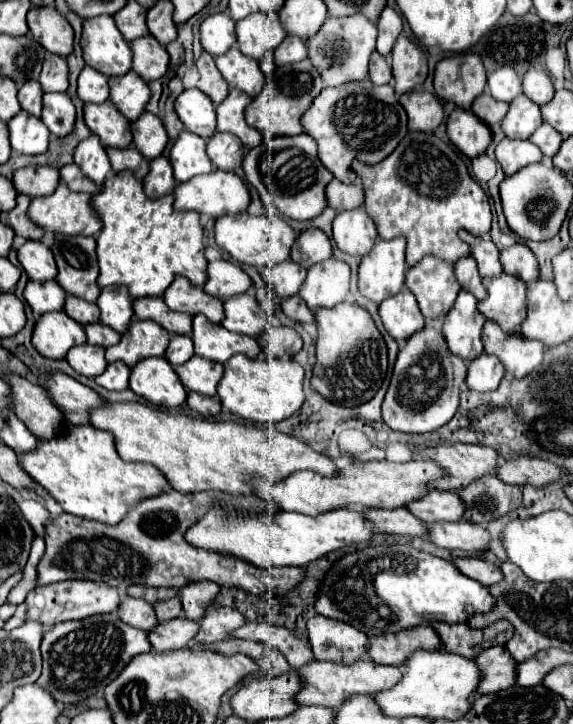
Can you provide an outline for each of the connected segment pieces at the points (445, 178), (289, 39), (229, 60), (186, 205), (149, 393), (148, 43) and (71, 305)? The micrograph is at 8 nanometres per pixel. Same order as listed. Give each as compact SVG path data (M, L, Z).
M408 132L388 158L372 166L364 162L352 162L352 170L362 178L366 192L364 206L372 216L372 220L376 222L380 238L392 240L396 236L404 236L408 240L408 250L406 250L408 266L414 266L426 254L434 254L440 256L442 260L456 262L458 258L470 254L468 244L462 242L458 236L460 228L468 230L474 236L484 236L490 230L492 212L486 192L470 178L468 168L462 162L460 154L454 150L454 146L440 140L432 132Z
M286 36L284 42L274 50L274 56L276 56L276 64L278 64L278 66L304 60L304 58L306 58L304 40L300 40L300 38L296 38L296 36Z
M232 46L226 54L218 56L218 58L216 58L216 66L218 66L220 74L224 76L224 80L228 82L228 94L230 94L230 90L242 90L242 92L246 92L246 94L252 94L252 98L254 98L254 96L260 94L260 90L262 90L264 84L266 84L266 74L260 70L260 62L256 62L254 58L244 56L244 54L238 50L238 46Z
M214 170L212 174L202 174L196 176L184 184L180 184L174 192L174 208L176 210L194 210L198 214L206 214L210 218L220 218L224 214L242 214L250 206L250 192L246 184L232 172L224 170Z
M162 356L140 360L132 368L130 388L148 402L164 408L180 406L188 394L170 362Z
M142 36L130 42L130 46L134 52L132 70L136 70L146 82L158 80L166 74L170 58L168 58L166 48L160 42L156 42L156 38Z
M74 296L66 298L64 312L80 324L92 324L100 320L100 308L96 306L96 302L88 302L88 300L74 298Z

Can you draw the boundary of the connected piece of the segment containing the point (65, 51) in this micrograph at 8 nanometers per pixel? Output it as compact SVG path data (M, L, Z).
M30 8L28 28L36 42L40 42L48 52L58 56L68 56L74 44L74 30L68 20L54 8Z

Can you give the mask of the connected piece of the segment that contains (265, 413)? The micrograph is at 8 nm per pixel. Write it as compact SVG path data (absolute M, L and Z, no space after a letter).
M244 354L232 356L224 364L224 378L218 384L218 396L224 408L250 422L278 424L300 410L304 404L304 368L290 358L246 358Z

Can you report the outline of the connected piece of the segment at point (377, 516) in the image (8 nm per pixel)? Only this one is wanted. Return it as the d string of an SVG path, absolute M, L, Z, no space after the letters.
M406 508L398 510L364 510L364 518L372 526L376 526L378 532L386 534L400 534L400 536L424 536L428 532L426 524L414 518Z

